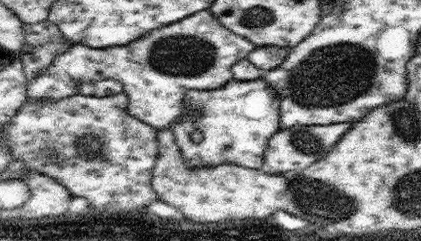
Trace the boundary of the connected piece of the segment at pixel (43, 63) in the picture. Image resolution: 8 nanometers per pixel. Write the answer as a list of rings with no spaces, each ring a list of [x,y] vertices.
[[[49,20],[40,22],[36,25],[23,24],[25,35],[25,44],[23,49],[17,56],[23,63],[23,70],[29,84],[38,74],[40,70],[47,68],[59,55],[67,52],[72,45],[70,41],[63,36],[63,33]]]

